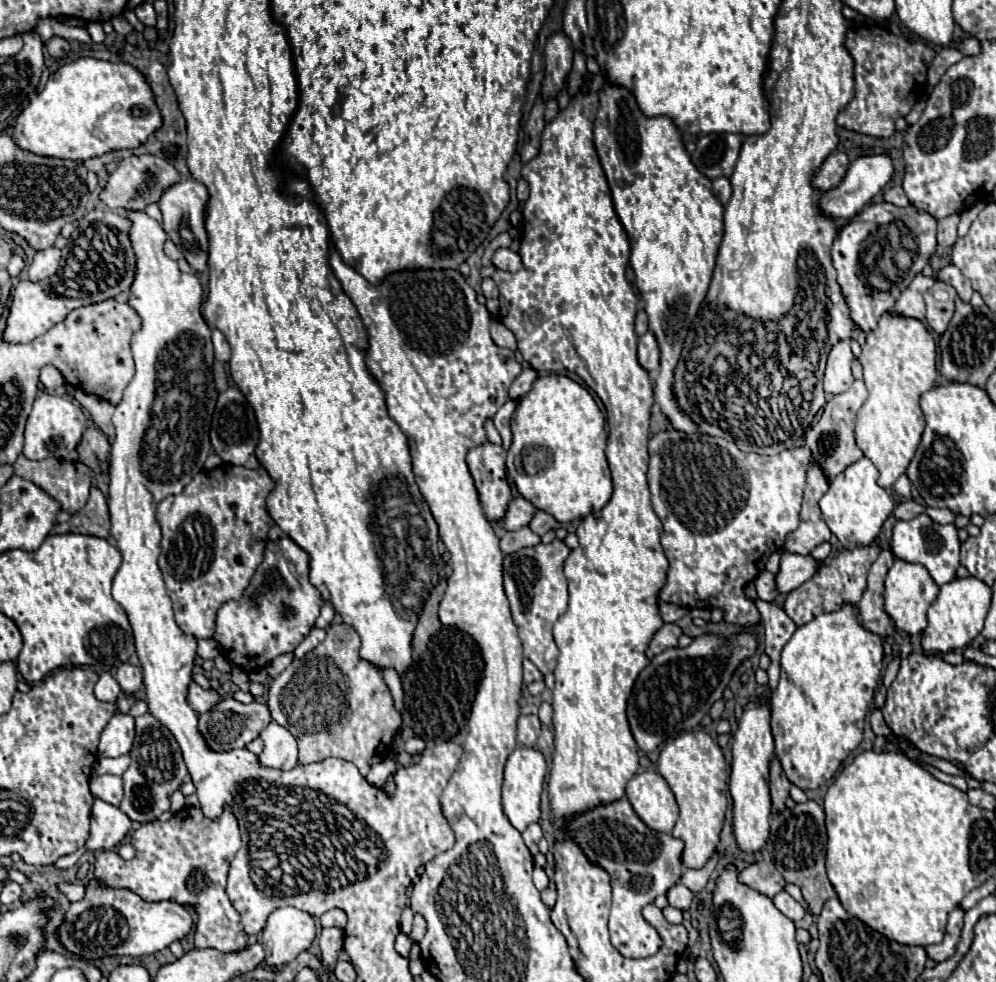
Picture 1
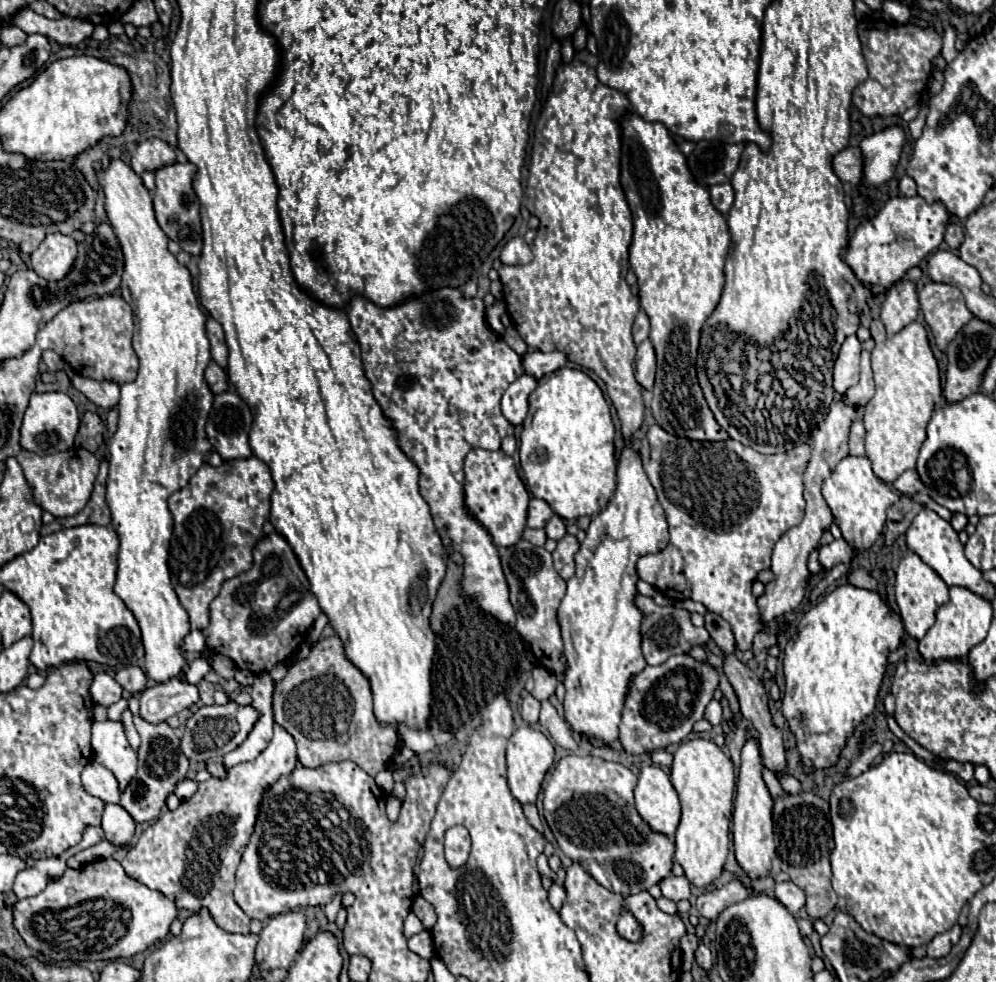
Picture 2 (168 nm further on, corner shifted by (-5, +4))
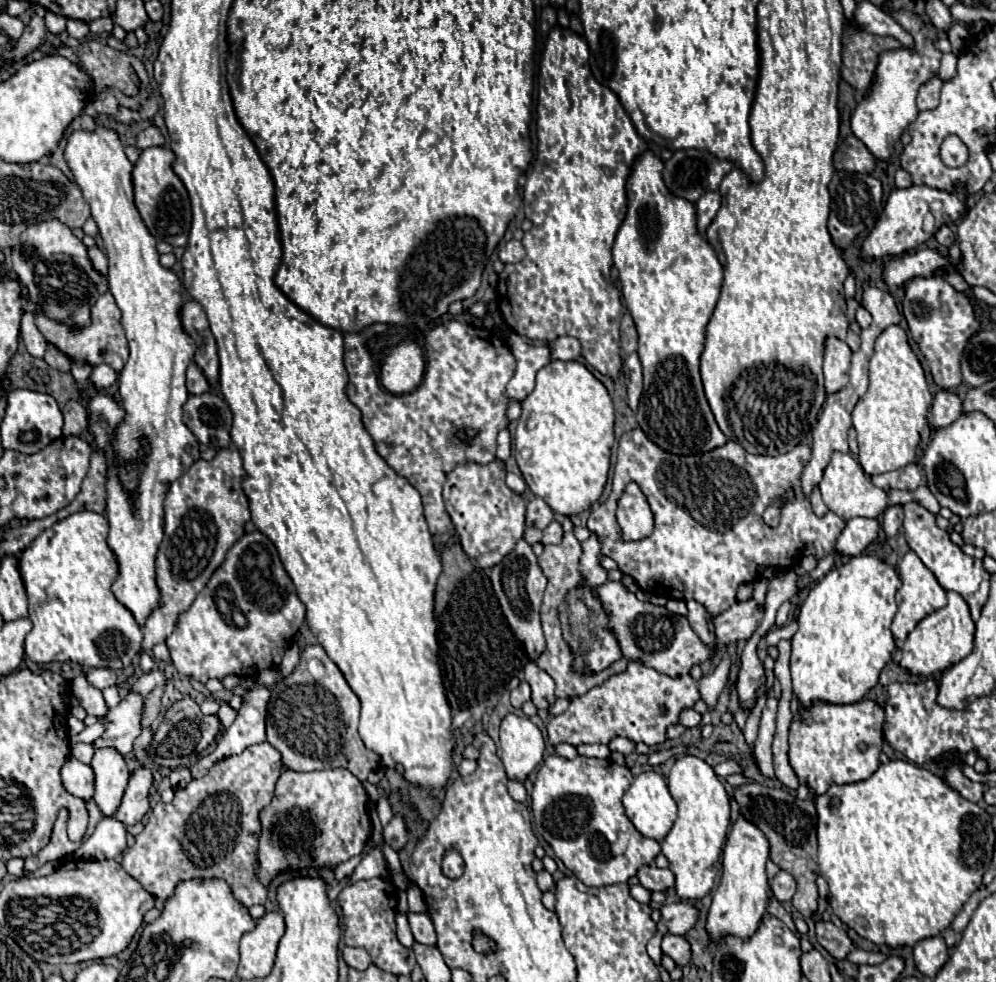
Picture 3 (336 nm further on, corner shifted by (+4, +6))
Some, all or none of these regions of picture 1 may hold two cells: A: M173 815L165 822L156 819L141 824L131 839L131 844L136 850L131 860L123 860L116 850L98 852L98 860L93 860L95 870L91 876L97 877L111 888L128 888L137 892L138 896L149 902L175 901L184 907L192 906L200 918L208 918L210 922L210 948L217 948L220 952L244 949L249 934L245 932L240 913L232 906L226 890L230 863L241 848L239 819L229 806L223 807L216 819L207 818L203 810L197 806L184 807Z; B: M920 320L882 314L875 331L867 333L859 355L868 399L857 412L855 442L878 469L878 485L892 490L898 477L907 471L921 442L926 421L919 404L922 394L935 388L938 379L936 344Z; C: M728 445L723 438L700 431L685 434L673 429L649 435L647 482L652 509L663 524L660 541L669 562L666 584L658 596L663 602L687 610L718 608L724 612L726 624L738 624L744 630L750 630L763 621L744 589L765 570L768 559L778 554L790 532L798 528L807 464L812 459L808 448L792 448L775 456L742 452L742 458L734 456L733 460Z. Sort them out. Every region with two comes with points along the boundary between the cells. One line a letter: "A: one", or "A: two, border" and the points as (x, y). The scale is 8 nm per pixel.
A: one
B: one
C: one

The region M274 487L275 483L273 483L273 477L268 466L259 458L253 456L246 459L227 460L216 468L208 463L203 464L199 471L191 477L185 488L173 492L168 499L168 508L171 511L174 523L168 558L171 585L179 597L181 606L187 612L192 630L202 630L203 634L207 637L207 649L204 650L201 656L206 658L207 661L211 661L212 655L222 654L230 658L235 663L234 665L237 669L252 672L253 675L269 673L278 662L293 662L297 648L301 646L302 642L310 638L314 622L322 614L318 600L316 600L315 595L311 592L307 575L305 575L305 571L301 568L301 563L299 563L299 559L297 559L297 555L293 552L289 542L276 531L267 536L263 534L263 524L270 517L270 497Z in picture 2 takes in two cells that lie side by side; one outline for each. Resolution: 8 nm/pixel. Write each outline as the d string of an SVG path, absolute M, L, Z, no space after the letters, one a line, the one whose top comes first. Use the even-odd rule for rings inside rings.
M259 458L227 460L219 467L208 463L191 477L185 488L173 492L168 499L168 508L173 517L172 541L168 565L171 585L186 610L192 630L205 630L210 624L210 605L219 594L225 580L235 578L251 570L253 549L264 537L263 524L270 517L271 502L275 483L271 471Z
M275 531L257 542L251 570L225 580L219 594L211 602L210 624L203 630L207 637L207 649L201 656L211 661L212 655L222 654L230 658L237 669L252 672L253 675L269 673L278 662L293 662L297 648L310 638L314 622L321 614L322 609L311 592L310 582L297 555L289 542Z

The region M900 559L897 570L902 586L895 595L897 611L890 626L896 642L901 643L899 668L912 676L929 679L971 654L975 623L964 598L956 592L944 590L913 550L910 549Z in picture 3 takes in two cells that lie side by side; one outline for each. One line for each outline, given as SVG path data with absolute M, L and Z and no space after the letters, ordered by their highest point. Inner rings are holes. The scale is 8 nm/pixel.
M909 550L901 556L901 561L897 565L898 573L902 579L902 586L899 586L895 595L897 611L891 622L890 630L894 635L896 642L901 643L908 638L908 634L916 628L918 622L924 619L928 614L943 608L947 603L947 591L940 586L936 576L925 566L924 562L918 558L913 550Z
M947 591L947 603L943 608L928 614L901 642L902 660L899 668L912 676L929 679L945 672L960 660L969 656L974 648L975 623L972 621L968 604L960 594Z

